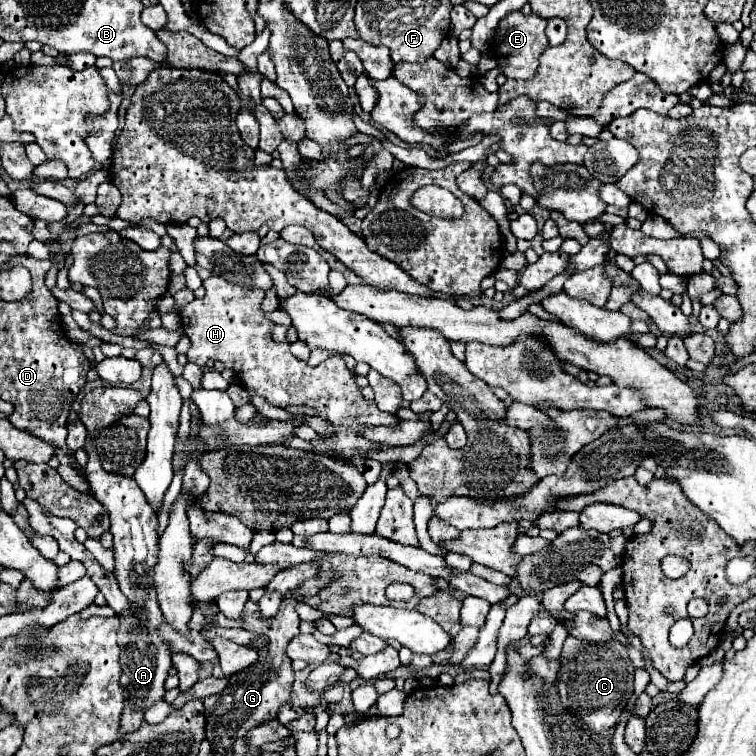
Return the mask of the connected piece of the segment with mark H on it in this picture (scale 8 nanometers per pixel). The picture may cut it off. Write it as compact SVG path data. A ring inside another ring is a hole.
M212 275L204 281L204 289L206 289L204 297L194 299L184 307L176 307L176 301L174 301L172 295L164 295L164 297L154 299L156 313L176 311L180 315L182 329L188 335L190 343L192 343L192 347L186 353L190 363L206 367L206 363L220 361L220 363L224 363L226 369L232 369L240 377L240 383L248 393L256 393L256 395L264 397L270 405L282 407L282 409L292 407L292 405L304 405L304 407L314 409L318 413L318 417L326 419L334 427L332 435L328 435L328 437L318 435L316 439L310 441L312 447L314 447L314 453L318 453L318 455L328 455L332 459L342 459L344 463L352 463L352 457L362 457L364 459L366 453L380 451L382 445L362 437L360 429L362 427L380 427L380 425L394 427L394 425L400 425L400 419L394 413L380 411L374 401L364 399L362 389L356 385L350 369L344 365L344 361L340 357L332 357L332 359L326 359L324 363L320 363L316 367L310 367L306 361L296 359L290 353L288 343L276 343L272 339L272 329L274 329L276 323L266 319L266 311L262 309L262 301L264 301L266 293L262 293L260 289L246 289L242 285L236 285L236 283L228 283L226 279L216 277L216 275Z

